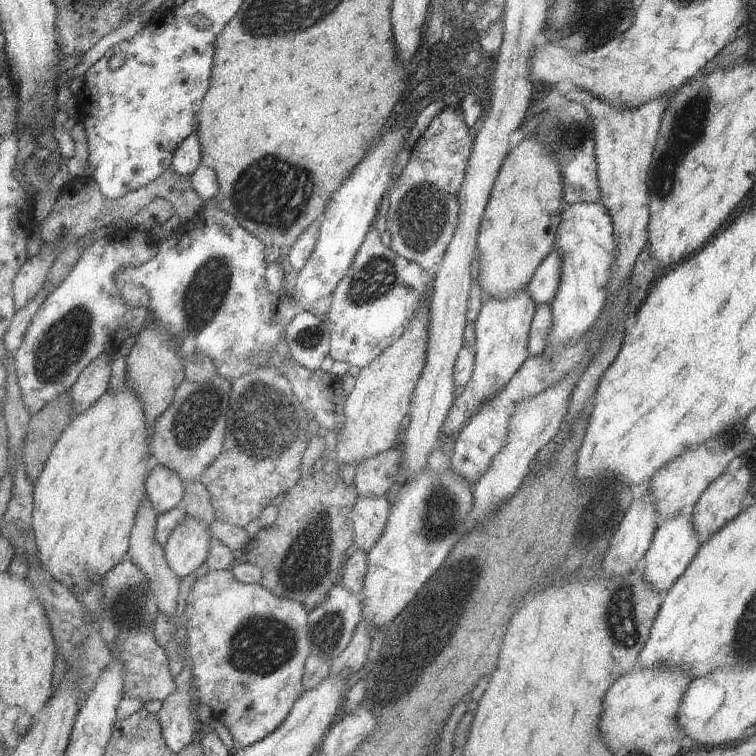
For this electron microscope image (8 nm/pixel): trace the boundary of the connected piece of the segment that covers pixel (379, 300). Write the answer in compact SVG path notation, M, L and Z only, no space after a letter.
M374 224L346 276L333 292L326 321L330 356L350 366L368 366L410 328L416 312L430 304L434 279L434 270L425 271L416 262L406 260L384 246L380 231Z

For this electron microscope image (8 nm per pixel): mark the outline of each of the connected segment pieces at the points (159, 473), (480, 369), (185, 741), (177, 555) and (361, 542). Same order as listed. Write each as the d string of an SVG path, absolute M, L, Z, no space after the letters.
M154 462L145 478L145 492L157 514L164 514L178 506L184 498L185 488L176 472Z
M526 290L503 301L484 298L479 317L474 324L476 342L473 348L475 363L472 378L470 377L461 394L454 399L440 429L440 440L446 444L446 448L454 446L454 440L457 440L466 420L476 412L476 408L494 398L530 356L529 332L535 309L536 304Z
M188 686L172 689L157 713L167 747L176 754L192 742L196 732Z
M185 514L163 546L168 566L182 580L207 562L211 534L206 523Z
M358 496L351 512L354 548L366 554L382 536L387 523L392 500L390 496Z

